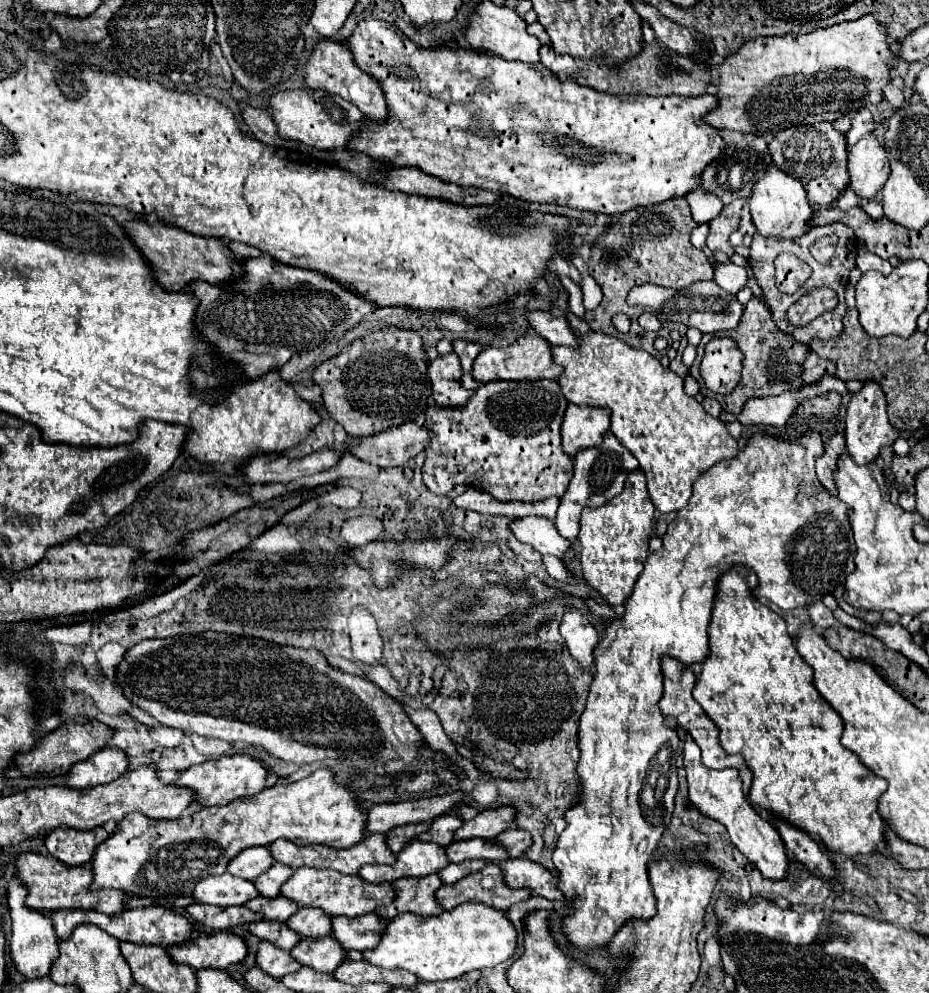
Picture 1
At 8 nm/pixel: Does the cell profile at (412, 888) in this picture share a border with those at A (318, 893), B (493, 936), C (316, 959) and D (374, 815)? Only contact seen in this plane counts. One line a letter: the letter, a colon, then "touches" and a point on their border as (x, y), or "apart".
A: touches (393, 894)
B: touches (416, 914)
C: apart
D: apart

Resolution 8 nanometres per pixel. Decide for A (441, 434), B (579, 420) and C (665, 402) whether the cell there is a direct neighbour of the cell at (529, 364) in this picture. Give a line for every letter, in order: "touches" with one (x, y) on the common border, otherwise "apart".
A: touches (520, 380)
B: apart
C: touches (556, 362)

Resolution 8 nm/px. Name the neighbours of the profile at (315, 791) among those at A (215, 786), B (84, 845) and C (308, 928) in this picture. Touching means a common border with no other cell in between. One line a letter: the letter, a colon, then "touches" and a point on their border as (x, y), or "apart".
A: touches (233, 800)
B: touches (96, 847)
C: apart

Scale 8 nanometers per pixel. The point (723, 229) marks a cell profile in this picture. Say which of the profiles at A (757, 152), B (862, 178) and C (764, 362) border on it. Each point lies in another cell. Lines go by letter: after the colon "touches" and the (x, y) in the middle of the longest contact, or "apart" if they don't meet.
A: touches (736, 199)
B: apart
C: apart

